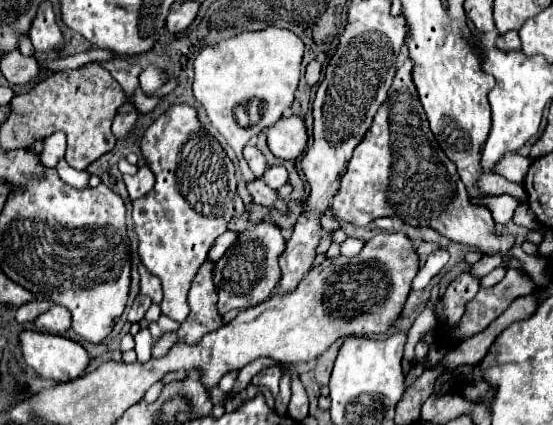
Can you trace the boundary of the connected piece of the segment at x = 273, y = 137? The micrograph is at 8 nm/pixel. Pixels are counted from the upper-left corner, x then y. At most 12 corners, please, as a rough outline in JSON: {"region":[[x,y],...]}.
{"region":[[288,116],[268,128],[268,148],[276,158],[304,154],[304,120]]}

